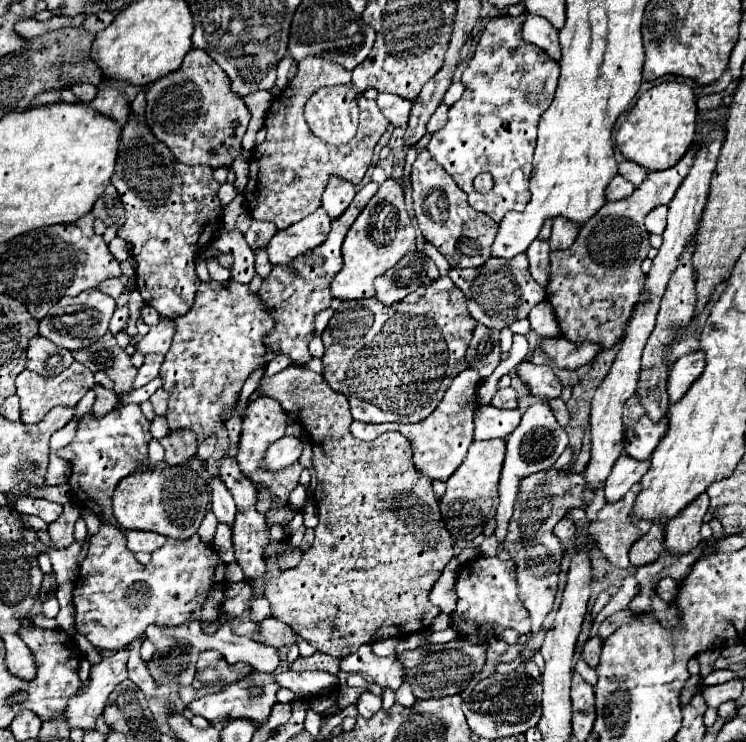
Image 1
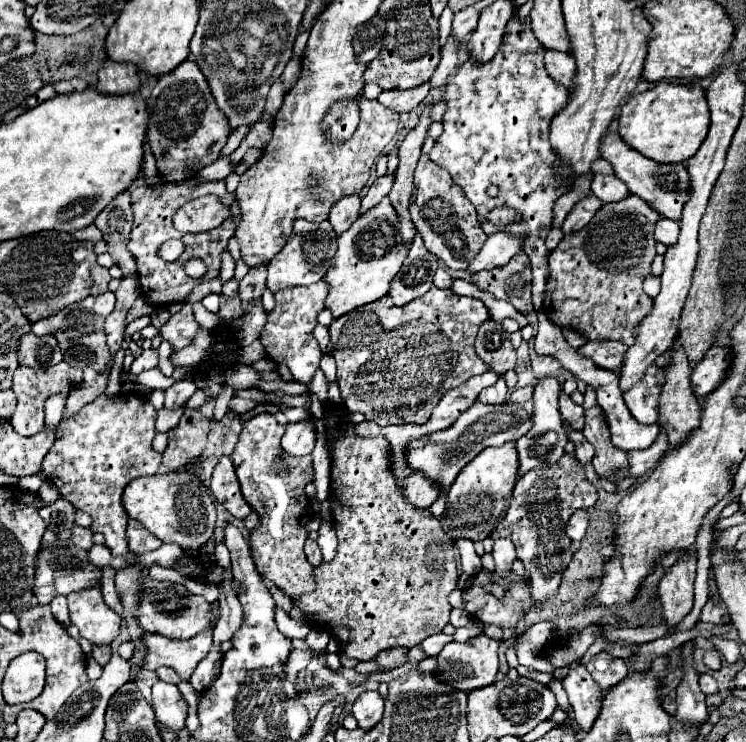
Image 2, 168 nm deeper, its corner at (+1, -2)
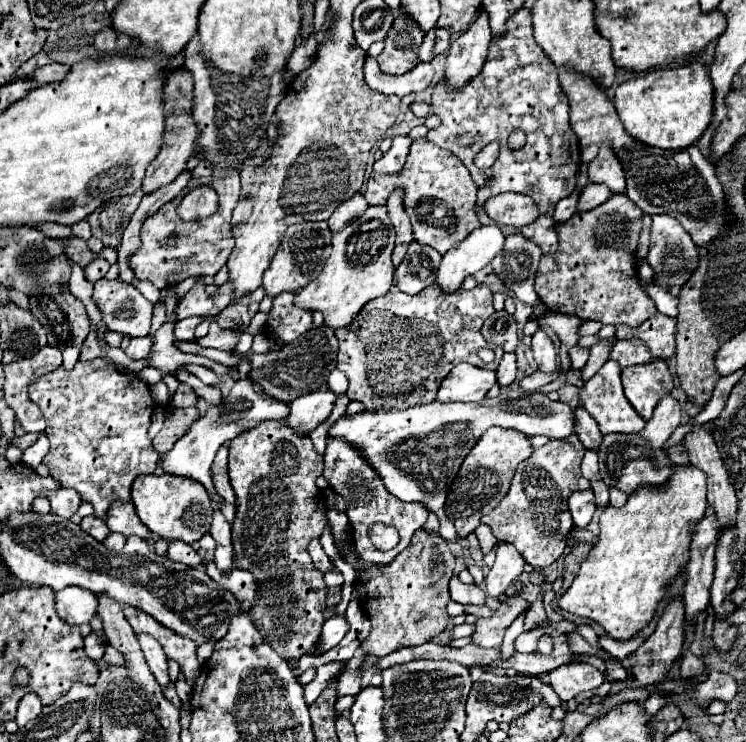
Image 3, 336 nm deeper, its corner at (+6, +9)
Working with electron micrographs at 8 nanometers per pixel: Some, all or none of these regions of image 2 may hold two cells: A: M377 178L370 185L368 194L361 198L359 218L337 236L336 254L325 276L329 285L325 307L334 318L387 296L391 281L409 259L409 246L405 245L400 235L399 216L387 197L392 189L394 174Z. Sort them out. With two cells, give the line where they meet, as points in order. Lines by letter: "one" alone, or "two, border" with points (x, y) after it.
A: two, border (386, 197), (384, 196), (376, 204), (359, 215)

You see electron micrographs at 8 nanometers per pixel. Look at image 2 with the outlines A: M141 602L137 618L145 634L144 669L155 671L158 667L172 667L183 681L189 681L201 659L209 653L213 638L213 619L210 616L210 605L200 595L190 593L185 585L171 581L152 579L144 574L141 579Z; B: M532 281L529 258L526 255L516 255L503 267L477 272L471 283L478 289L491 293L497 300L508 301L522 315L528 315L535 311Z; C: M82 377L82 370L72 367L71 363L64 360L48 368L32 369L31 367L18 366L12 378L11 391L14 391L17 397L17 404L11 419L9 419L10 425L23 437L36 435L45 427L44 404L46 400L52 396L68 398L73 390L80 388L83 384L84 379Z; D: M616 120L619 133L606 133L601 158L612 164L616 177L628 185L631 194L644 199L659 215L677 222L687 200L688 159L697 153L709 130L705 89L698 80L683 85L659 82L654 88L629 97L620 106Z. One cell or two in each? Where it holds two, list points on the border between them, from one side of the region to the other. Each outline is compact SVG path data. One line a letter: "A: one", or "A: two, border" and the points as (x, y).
A: two, border (211, 623), (205, 629), (187, 639), (168, 638), (153, 632), (145, 632)
B: one
C: one
D: two, border (618, 133), (635, 150), (657, 162), (686, 162)

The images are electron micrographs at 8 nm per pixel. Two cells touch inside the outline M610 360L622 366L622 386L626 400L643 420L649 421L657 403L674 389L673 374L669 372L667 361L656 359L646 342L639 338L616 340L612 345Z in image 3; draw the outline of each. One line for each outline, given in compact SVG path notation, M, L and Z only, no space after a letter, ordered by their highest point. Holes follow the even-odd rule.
M639 338L618 339L612 345L610 360L615 360L625 368L626 366L650 364L656 358L646 342Z
M656 359L650 364L622 368L624 396L645 421L653 416L657 403L674 389L667 364L666 360Z

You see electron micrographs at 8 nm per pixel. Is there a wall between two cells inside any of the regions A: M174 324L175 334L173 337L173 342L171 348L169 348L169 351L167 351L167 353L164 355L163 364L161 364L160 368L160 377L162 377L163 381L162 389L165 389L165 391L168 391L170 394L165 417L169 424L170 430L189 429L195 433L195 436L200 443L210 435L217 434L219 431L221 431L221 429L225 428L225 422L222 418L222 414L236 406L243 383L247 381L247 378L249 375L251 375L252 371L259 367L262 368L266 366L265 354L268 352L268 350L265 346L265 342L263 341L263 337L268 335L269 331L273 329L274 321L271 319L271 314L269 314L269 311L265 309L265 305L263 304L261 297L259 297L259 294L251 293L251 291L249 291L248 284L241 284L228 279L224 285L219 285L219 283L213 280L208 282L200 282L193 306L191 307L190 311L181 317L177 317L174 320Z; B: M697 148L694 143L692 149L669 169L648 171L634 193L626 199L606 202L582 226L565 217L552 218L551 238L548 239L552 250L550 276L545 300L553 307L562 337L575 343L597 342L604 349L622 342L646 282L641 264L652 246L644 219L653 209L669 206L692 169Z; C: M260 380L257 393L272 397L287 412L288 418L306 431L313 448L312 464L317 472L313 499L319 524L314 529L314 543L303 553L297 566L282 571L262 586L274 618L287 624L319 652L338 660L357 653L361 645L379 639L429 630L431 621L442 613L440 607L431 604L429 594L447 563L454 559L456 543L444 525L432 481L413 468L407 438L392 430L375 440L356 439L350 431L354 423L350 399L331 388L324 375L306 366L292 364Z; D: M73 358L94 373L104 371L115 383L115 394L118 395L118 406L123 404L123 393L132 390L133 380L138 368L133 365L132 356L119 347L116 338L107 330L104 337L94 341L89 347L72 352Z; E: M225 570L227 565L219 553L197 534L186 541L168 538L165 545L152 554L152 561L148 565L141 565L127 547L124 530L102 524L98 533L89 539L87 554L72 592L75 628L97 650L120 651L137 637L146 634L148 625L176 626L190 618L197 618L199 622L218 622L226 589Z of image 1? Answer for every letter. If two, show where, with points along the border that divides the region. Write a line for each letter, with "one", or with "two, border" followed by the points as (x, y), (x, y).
A: one
B: two, border (580, 226), (570, 245), (566, 248), (552, 250)
C: one
D: one
E: one

